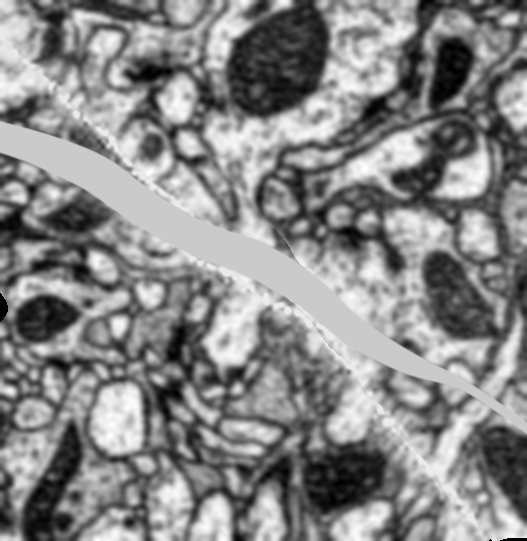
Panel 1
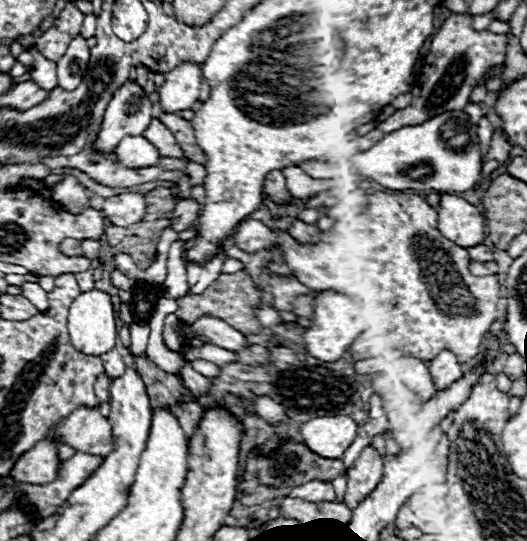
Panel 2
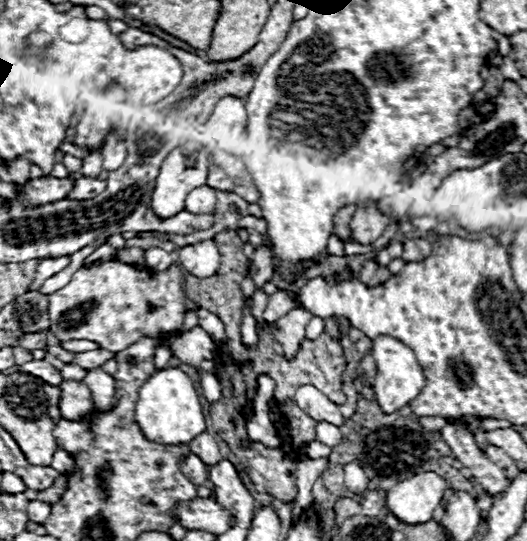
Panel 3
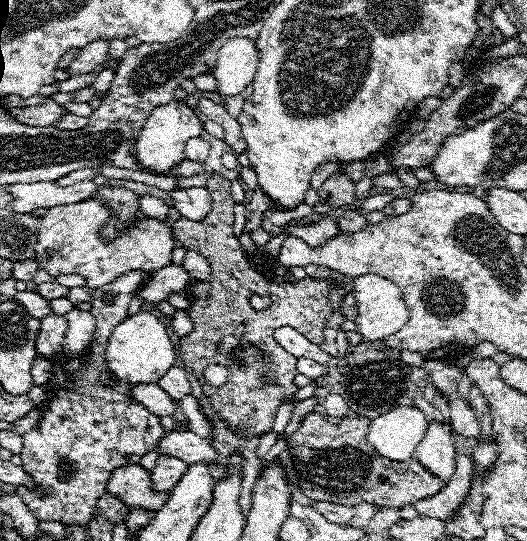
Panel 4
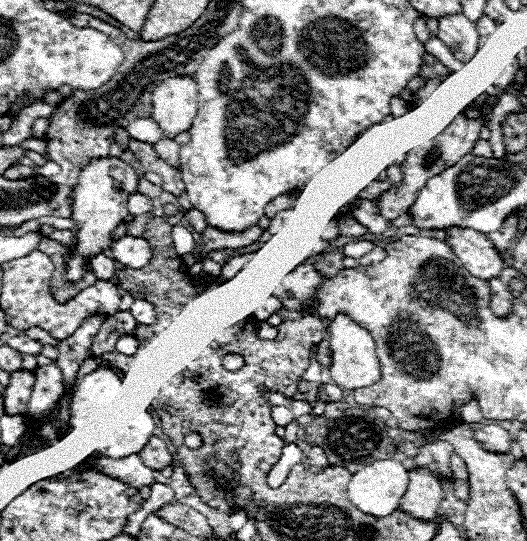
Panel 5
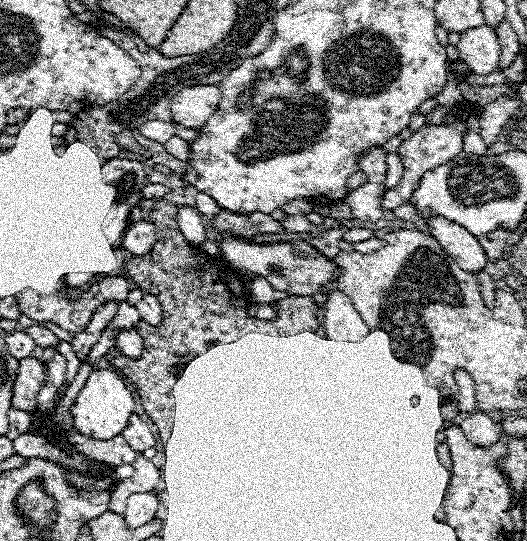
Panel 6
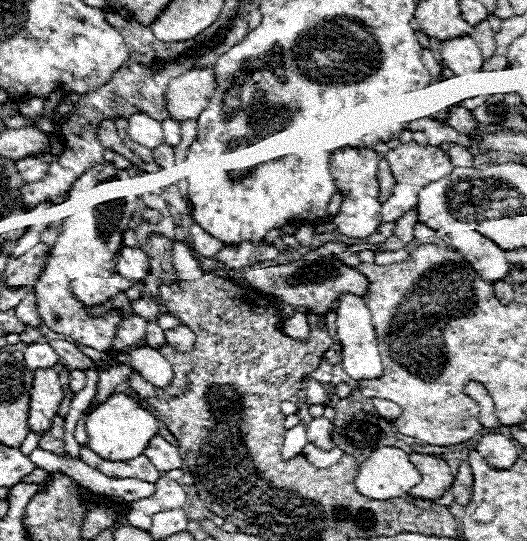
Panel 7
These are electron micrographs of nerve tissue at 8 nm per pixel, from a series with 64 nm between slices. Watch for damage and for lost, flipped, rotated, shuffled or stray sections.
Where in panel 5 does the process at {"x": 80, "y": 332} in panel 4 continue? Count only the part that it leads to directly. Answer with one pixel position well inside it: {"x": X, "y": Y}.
{"x": 49, "y": 387}

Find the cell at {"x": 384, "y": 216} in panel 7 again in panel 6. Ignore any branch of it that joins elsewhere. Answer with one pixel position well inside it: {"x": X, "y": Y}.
{"x": 429, "y": 148}

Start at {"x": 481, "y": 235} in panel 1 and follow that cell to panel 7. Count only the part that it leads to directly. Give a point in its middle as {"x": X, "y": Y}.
{"x": 481, "y": 253}

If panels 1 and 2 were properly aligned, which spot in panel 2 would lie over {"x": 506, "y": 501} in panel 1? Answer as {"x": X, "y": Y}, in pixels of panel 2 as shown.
{"x": 463, "y": 498}

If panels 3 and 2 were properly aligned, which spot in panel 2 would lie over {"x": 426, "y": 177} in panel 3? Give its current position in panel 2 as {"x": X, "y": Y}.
{"x": 374, "y": 136}

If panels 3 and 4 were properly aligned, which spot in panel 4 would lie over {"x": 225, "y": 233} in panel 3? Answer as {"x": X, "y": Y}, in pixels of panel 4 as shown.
{"x": 218, "y": 185}

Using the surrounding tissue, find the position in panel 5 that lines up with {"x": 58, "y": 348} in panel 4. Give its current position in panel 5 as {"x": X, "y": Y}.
{"x": 26, "y": 402}

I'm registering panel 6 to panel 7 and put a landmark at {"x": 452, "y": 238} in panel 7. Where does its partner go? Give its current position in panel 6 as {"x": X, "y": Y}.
{"x": 426, "y": 226}

